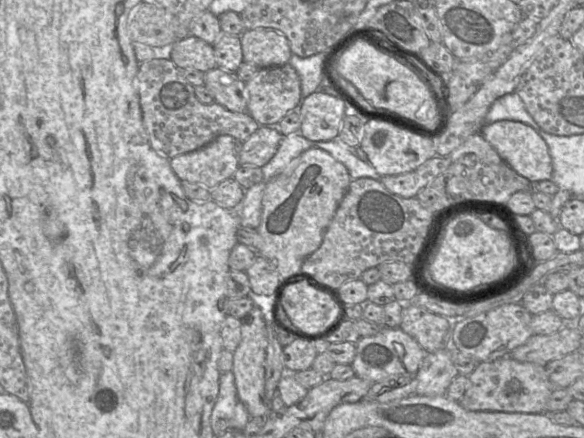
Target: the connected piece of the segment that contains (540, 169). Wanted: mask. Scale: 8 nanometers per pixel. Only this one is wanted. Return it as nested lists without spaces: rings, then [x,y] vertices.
[[[500,120],[485,124],[480,133],[514,171],[531,183],[551,180],[553,166],[548,146],[529,125],[511,120]]]

